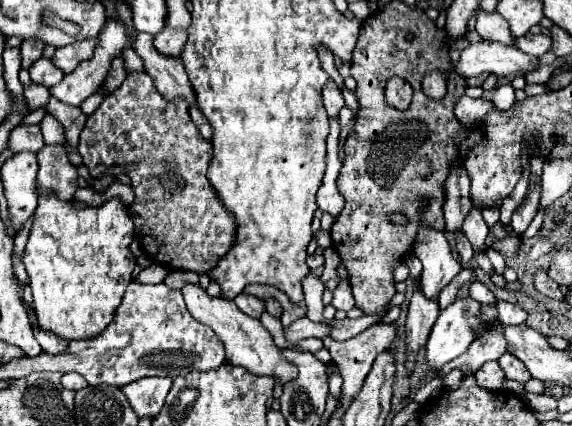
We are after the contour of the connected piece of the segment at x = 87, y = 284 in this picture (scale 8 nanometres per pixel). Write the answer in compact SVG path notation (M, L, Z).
M54 192L40 194L38 208L34 212L30 238L24 252L24 266L30 276L30 288L34 294L34 310L42 328L52 330L64 340L92 338L100 334L110 322L112 314L122 302L126 286L132 280L136 268L136 256L130 252L134 240L134 222L120 198L110 198L102 206L76 208L72 200L60 200Z

